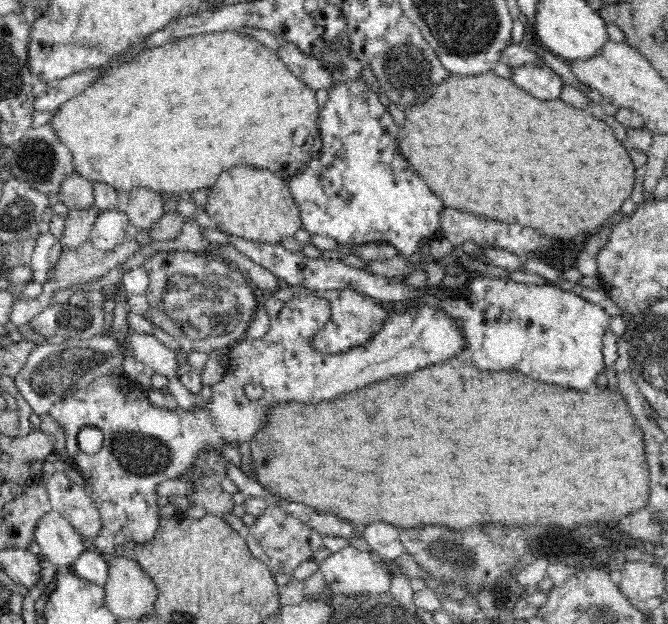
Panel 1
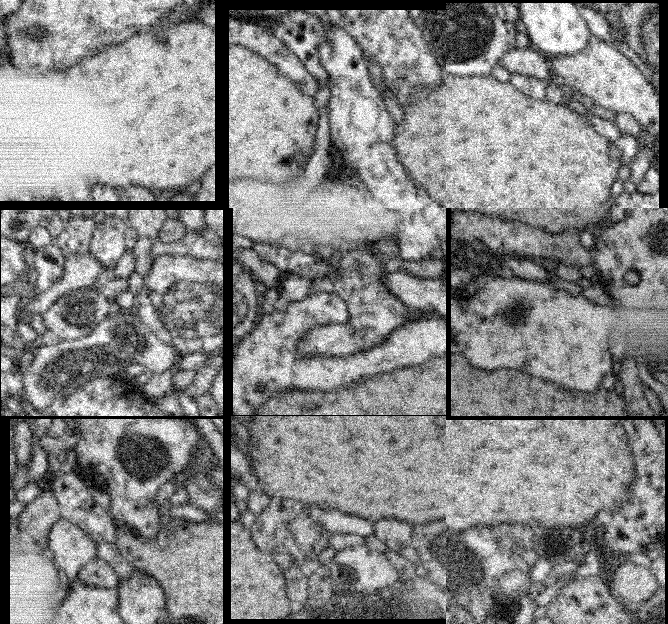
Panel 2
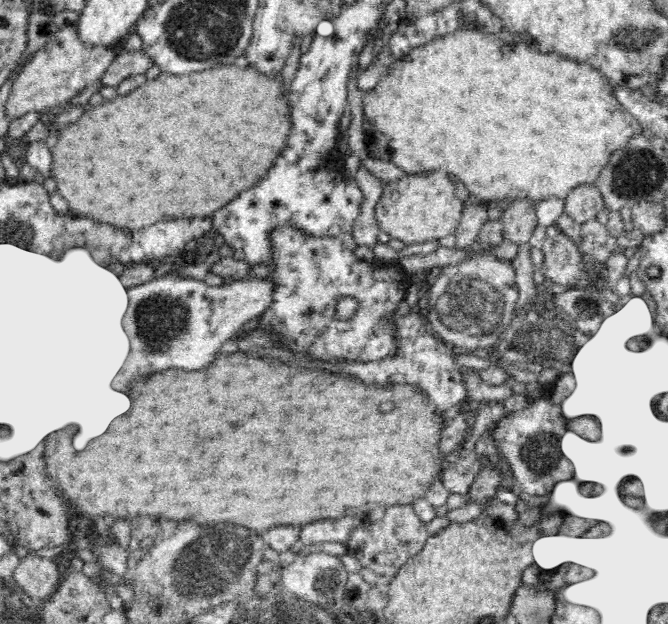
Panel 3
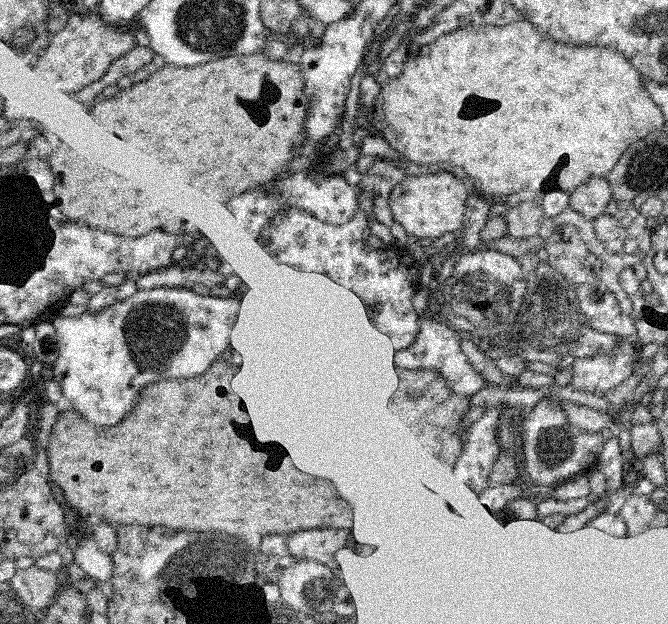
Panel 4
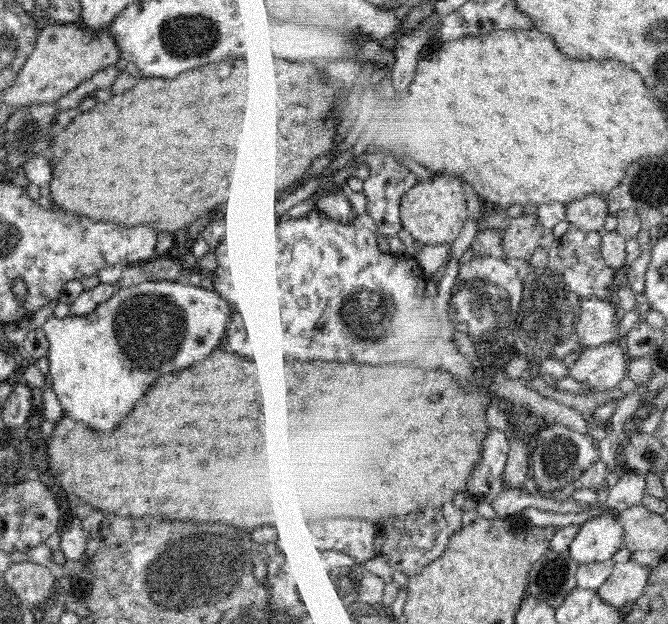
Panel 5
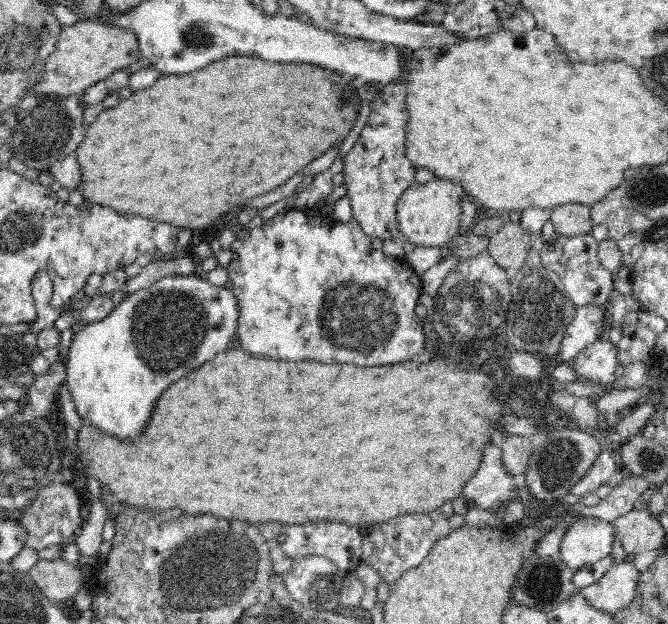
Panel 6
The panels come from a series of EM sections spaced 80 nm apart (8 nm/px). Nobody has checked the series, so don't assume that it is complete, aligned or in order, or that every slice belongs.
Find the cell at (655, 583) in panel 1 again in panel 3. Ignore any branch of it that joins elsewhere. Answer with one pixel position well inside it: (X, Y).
(41, 578)

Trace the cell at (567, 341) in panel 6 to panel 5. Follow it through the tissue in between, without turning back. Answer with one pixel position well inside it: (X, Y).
(598, 324)

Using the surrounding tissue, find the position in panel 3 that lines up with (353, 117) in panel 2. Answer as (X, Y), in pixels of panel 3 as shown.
(320, 108)

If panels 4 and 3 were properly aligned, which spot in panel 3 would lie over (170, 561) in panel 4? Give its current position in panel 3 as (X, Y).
(178, 552)

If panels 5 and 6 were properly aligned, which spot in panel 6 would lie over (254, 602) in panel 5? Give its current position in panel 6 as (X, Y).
(266, 600)

